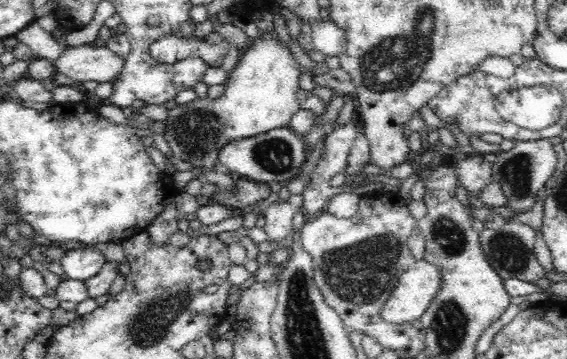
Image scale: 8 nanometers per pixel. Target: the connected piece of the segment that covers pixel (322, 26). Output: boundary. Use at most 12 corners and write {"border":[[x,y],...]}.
{"border":[[318,17],[311,24],[312,47],[326,56],[340,56],[343,30]]}

